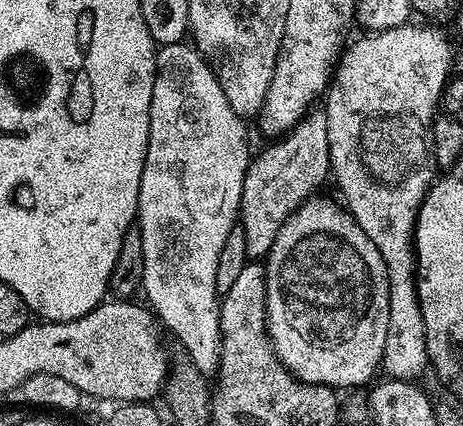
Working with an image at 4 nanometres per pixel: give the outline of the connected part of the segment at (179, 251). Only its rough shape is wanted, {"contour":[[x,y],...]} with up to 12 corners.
{"contour":[[195,46],[156,51],[141,285],[198,372],[246,123]]}

